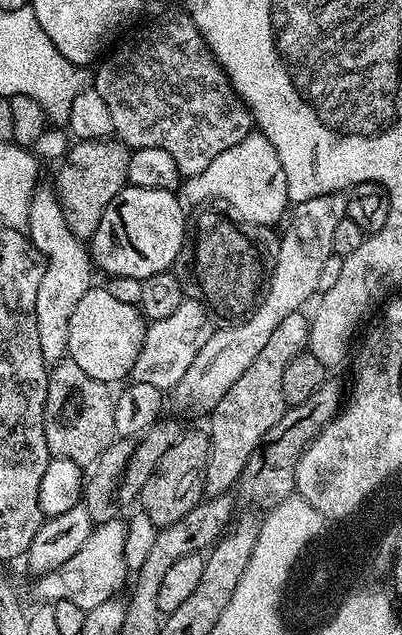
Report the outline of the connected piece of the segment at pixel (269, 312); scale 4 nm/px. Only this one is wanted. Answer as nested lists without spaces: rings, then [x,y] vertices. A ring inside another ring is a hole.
[[[341,193],[311,197],[296,204],[288,212],[285,232],[277,247],[277,264],[271,267],[263,302],[244,321],[229,325],[233,327],[225,327],[222,331],[221,328],[214,330],[207,345],[199,349],[199,357],[191,361],[191,369],[183,373],[183,377],[171,391],[173,403],[179,410],[202,417],[212,413],[215,405],[223,401],[223,393],[227,393],[227,389],[231,389],[231,385],[235,385],[235,381],[243,377],[244,371],[251,366],[251,361],[259,357],[263,345],[267,345],[271,333],[275,333],[283,317],[291,317],[291,313],[302,310],[306,306],[305,299],[318,294],[319,272],[323,270],[323,261],[333,255],[331,241],[334,230],[339,226],[339,221],[344,219],[345,195]]]

